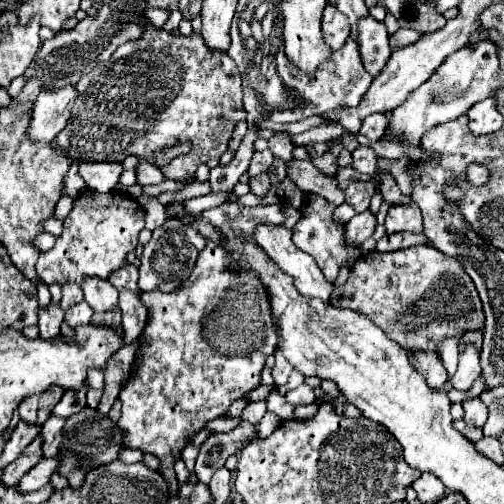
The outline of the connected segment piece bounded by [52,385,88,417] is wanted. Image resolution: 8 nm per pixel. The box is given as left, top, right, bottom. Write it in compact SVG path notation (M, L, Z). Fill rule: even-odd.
M86 385L78 391L66 391L64 397L60 399L60 403L54 407L52 415L56 417L70 417L70 415L76 415L80 413L84 407L86 407Z

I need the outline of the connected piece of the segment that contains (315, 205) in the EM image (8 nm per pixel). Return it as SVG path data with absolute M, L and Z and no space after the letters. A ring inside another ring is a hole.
M308 193L306 199L304 199L304 207L300 209L304 217L294 229L294 243L298 245L298 249L302 249L304 253L310 253L316 259L316 265L320 267L322 275L330 283L336 281L336 275L338 275L338 269L340 269L342 263L356 261L362 255L360 247L348 245L344 241L344 223L334 221L334 209L336 207L332 203L328 203L324 197Z

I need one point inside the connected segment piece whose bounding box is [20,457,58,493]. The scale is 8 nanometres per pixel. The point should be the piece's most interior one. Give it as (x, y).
(39, 475)

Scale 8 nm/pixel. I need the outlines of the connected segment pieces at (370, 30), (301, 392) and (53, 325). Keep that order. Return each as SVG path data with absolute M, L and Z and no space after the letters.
M364 17L358 21L358 49L364 63L364 69L376 77L388 57L390 57L390 45L388 45L388 31L382 21L376 21L374 17Z
M300 385L297 389L288 391L285 395L286 401L294 407L314 403L314 391L308 385Z
M50 303L48 307L38 307L38 327L40 327L40 337L56 337L60 333L60 323L64 321L64 311Z

